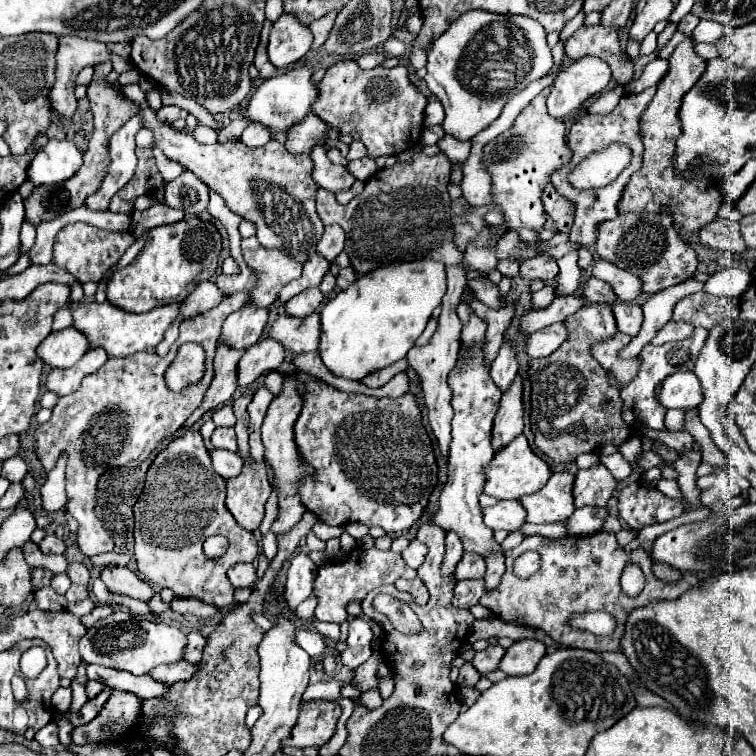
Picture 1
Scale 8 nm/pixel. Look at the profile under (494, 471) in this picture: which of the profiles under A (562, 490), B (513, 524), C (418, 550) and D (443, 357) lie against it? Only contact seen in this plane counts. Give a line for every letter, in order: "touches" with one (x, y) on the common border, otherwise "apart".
A: touches (539, 489)
B: touches (509, 499)
C: apart
D: apart

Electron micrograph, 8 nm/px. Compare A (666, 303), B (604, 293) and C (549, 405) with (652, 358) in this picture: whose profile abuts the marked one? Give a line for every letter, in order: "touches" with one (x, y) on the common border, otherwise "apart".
A: touches (641, 349)
B: apart
C: touches (621, 410)

